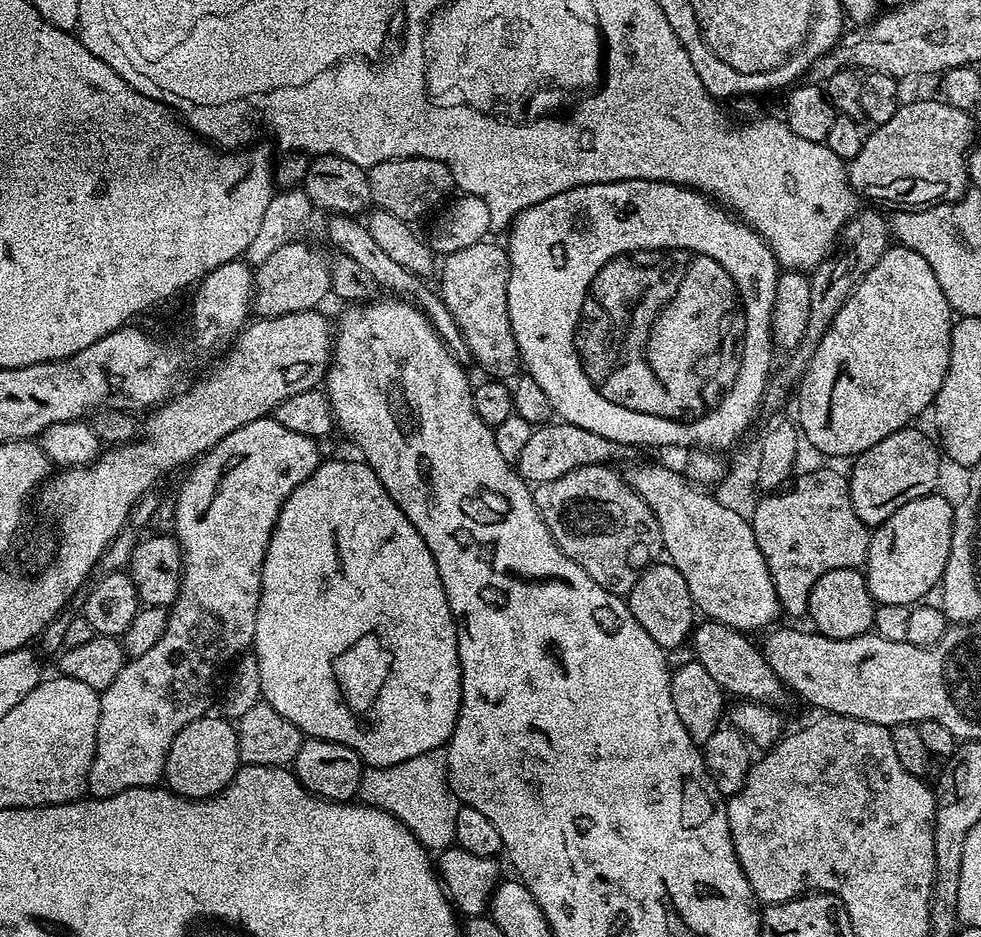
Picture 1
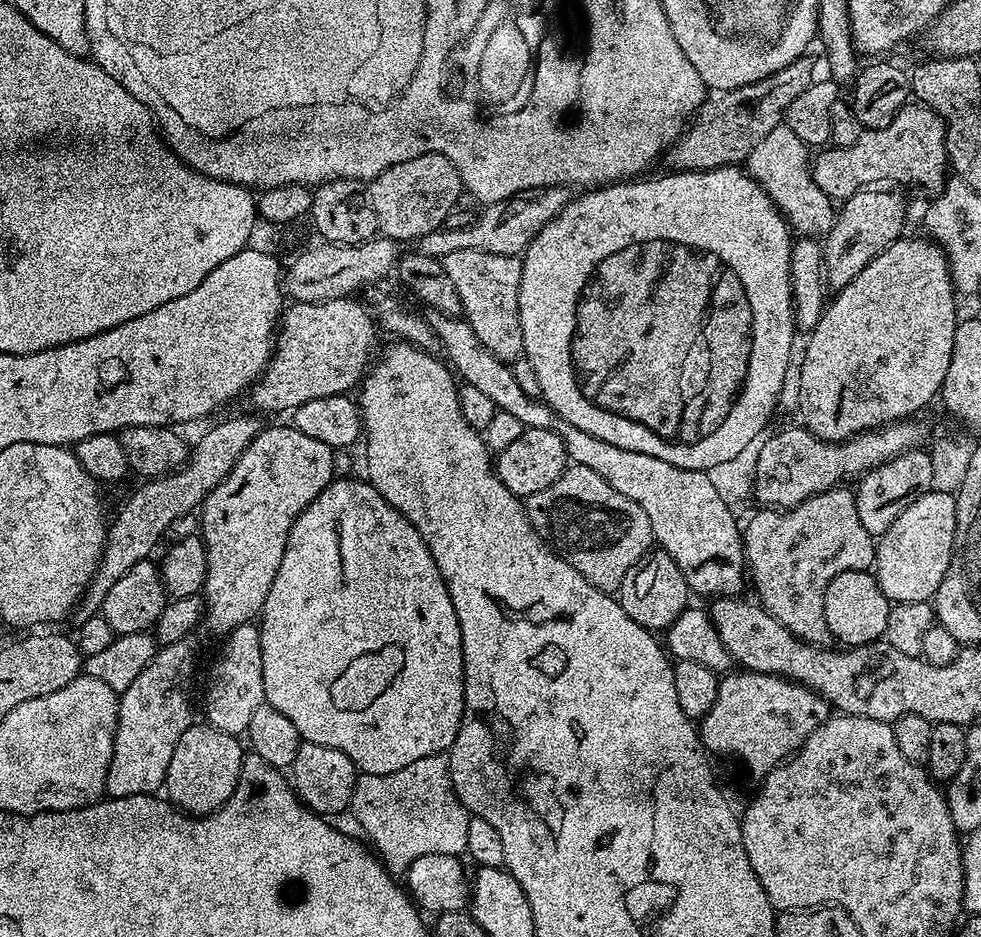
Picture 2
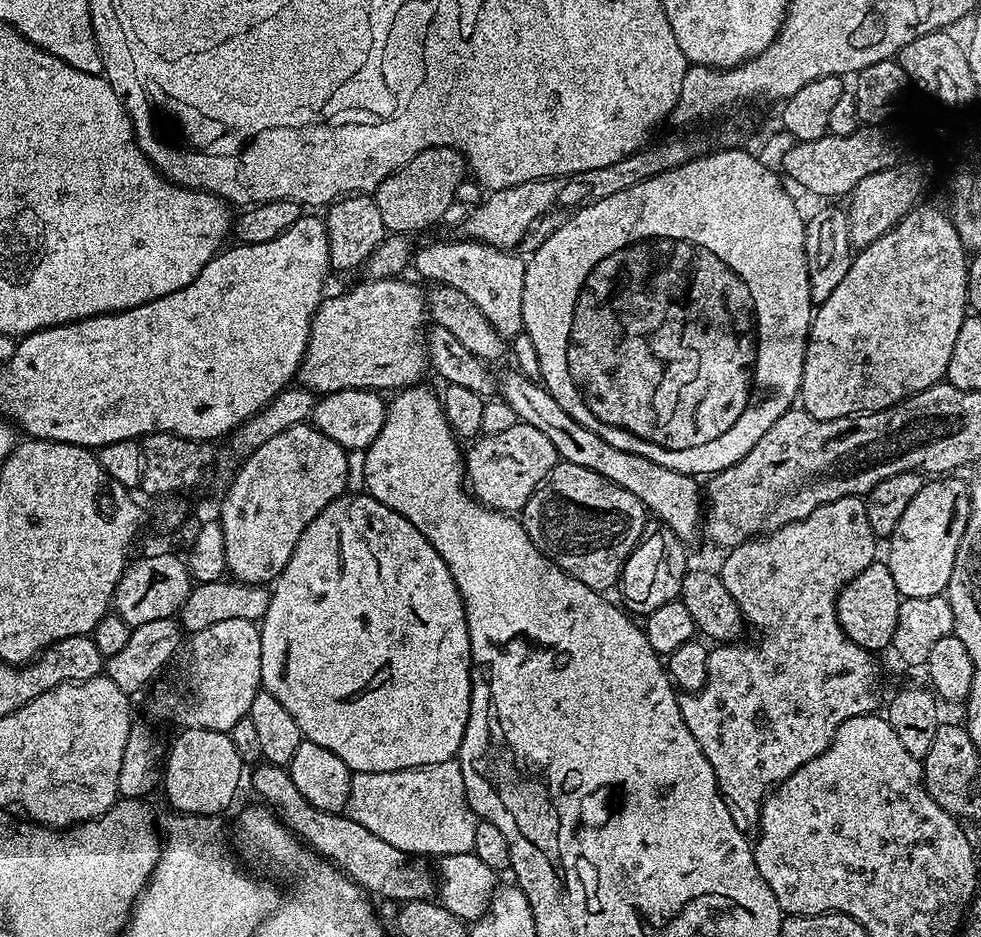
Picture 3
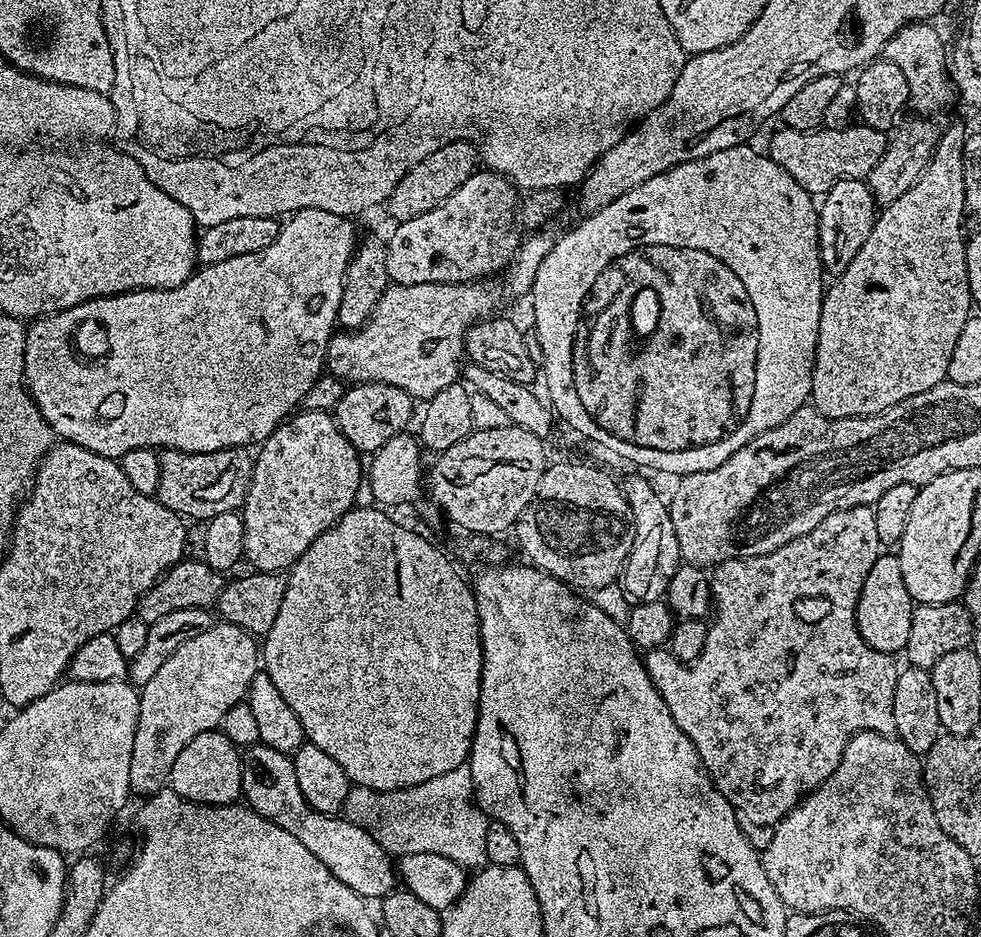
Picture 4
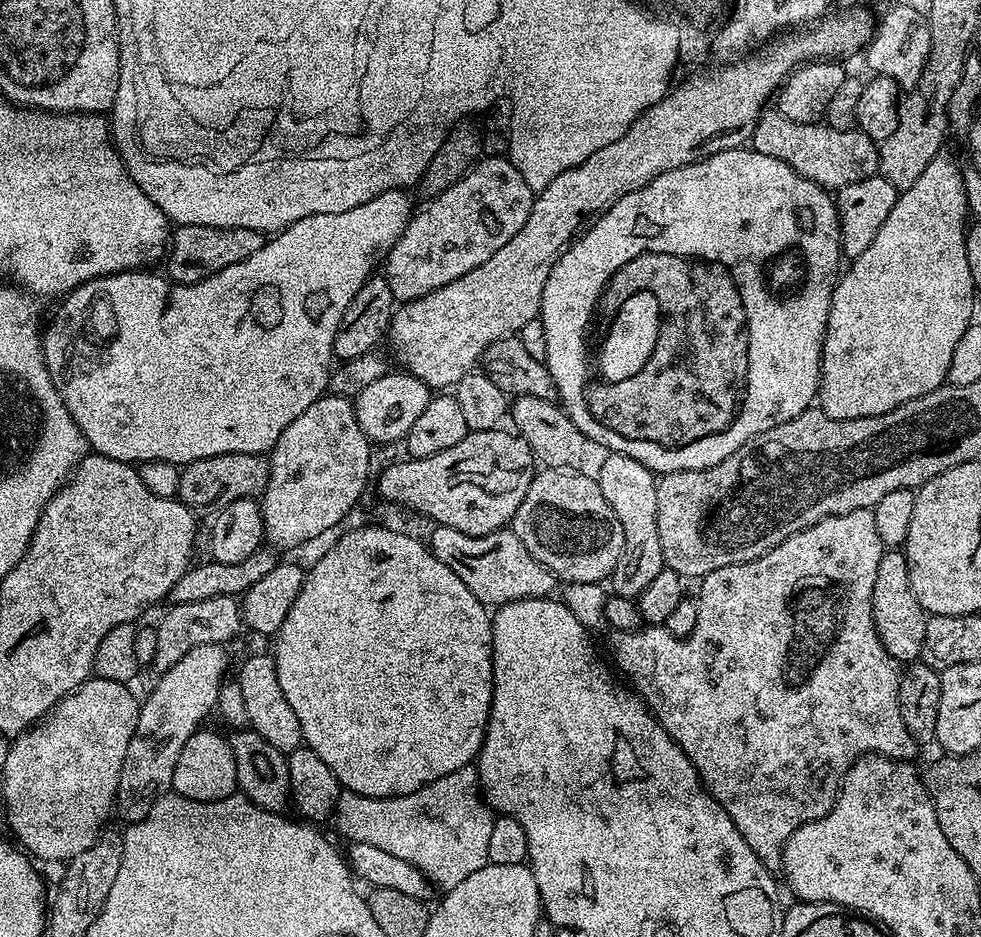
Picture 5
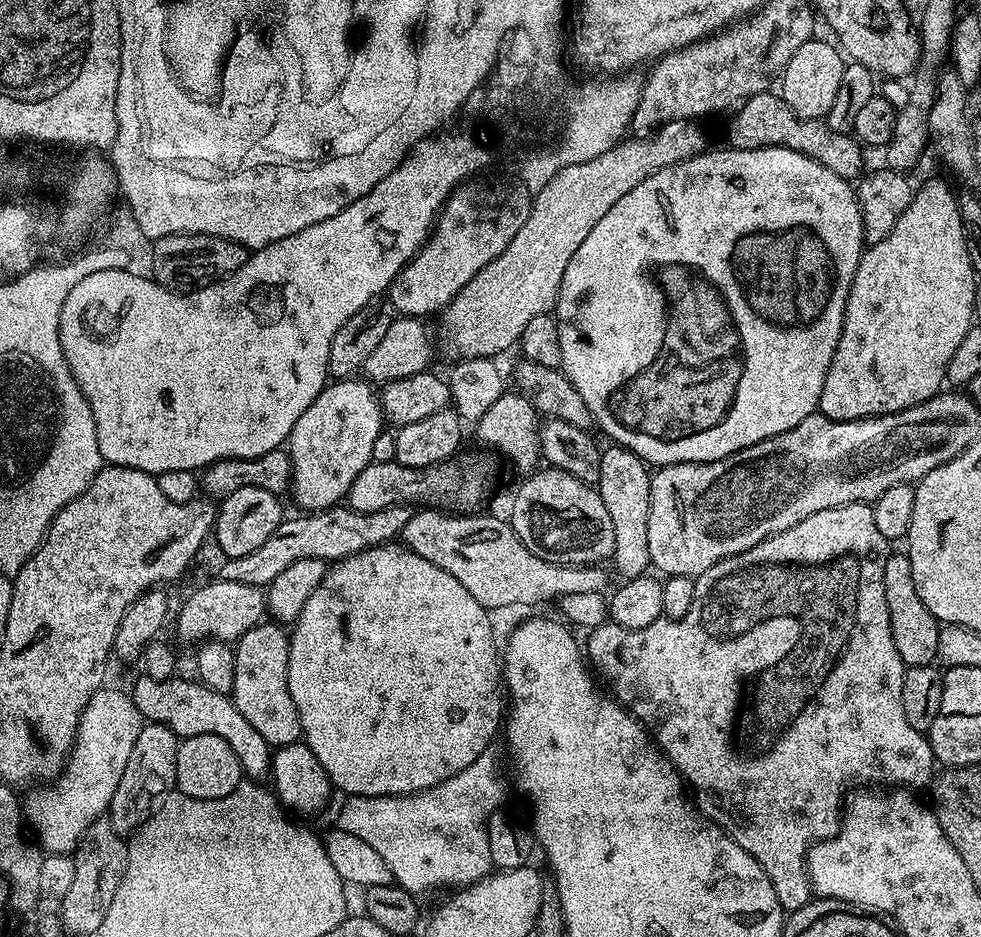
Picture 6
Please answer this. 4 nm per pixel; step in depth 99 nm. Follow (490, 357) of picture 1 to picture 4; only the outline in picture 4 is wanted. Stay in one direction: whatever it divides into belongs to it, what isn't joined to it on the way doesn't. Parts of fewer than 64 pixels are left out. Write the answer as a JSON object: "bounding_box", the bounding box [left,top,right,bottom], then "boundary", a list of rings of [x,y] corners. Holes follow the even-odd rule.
{"bounding_box":[386,170,518,284],"boundary":[[[491,170],[473,171],[458,190],[426,214],[395,225],[393,232],[386,236],[386,270],[394,284],[415,284],[431,280],[437,284],[465,284],[471,280],[483,280],[503,273],[516,253],[518,235],[518,204],[512,201],[518,189],[508,177]]]}

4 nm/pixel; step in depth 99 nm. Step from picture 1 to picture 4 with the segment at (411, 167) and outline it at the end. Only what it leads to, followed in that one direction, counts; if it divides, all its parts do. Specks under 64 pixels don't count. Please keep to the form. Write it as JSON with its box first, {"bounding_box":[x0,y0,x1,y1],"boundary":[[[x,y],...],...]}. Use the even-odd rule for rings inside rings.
{"bounding_box":[386,140,477,223],"boundary":[[[456,140],[427,155],[399,180],[398,186],[388,196],[386,209],[388,208],[389,214],[394,218],[393,221],[397,223],[409,221],[440,205],[450,194],[458,190],[466,178],[472,176],[472,167],[475,167],[477,162],[477,150],[467,140]],[[466,166],[470,167],[466,168]]]}

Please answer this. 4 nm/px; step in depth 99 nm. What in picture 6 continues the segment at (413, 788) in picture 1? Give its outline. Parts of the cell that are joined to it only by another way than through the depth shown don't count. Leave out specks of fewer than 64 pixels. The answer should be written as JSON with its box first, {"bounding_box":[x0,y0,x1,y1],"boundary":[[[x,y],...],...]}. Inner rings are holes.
{"bounding_box":[334,751,504,894],"boundary":[[[495,751],[478,754],[466,770],[446,778],[420,792],[408,796],[348,796],[334,821],[335,827],[362,838],[369,846],[378,850],[382,862],[390,866],[393,881],[413,894],[428,892],[431,888],[444,888],[447,884],[465,886],[475,883],[493,871],[490,858],[490,838],[488,837],[488,819],[503,804],[504,780],[500,777],[500,768],[496,765]]]}

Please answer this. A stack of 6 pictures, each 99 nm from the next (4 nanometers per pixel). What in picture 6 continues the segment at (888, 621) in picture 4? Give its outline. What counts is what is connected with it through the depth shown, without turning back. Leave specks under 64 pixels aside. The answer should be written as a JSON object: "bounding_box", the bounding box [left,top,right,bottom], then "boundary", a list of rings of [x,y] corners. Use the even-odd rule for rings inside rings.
{"bounding_box":[884,554,941,667],"boundary":[[[907,554],[889,555],[884,575],[886,586],[886,610],[890,610],[890,630],[894,634],[894,646],[898,646],[898,654],[907,667],[932,664],[938,652],[938,634],[941,623],[926,610],[926,602],[918,598],[918,590],[914,586],[914,570],[910,570],[910,558]]]}

